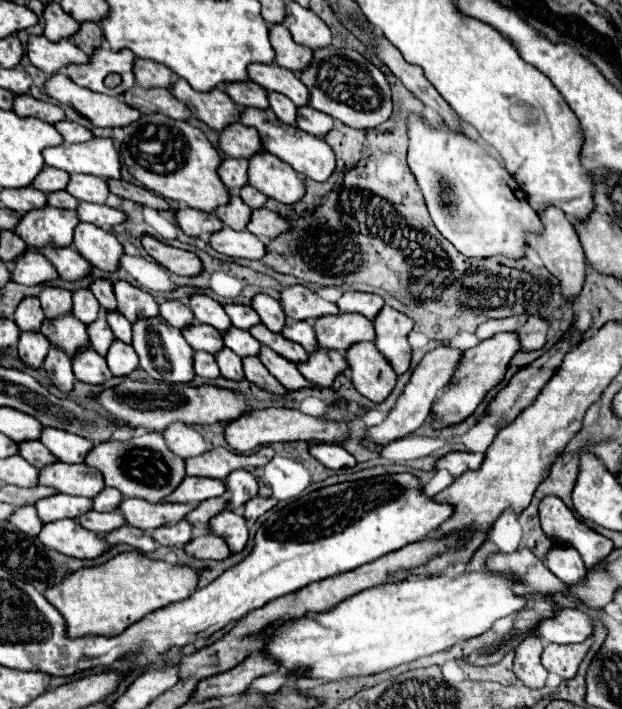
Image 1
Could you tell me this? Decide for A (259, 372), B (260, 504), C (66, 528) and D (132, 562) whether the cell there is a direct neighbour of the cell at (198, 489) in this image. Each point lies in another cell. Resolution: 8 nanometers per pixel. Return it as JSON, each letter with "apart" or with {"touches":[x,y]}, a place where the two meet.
{"A":"apart","B":"apart","C":"apart","D":"apart"}

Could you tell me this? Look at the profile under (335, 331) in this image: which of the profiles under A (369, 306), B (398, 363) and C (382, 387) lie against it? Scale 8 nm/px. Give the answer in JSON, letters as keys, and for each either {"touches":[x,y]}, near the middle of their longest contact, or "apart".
{"A":{"touches":[359,314]},"B":{"touches":[375,331]},"C":{"touches":[359,343]}}

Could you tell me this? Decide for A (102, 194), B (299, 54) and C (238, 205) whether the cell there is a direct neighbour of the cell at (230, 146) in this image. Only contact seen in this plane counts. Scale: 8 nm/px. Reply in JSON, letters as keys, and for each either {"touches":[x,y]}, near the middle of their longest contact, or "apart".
{"A":"apart","B":"apart","C":"apart"}

